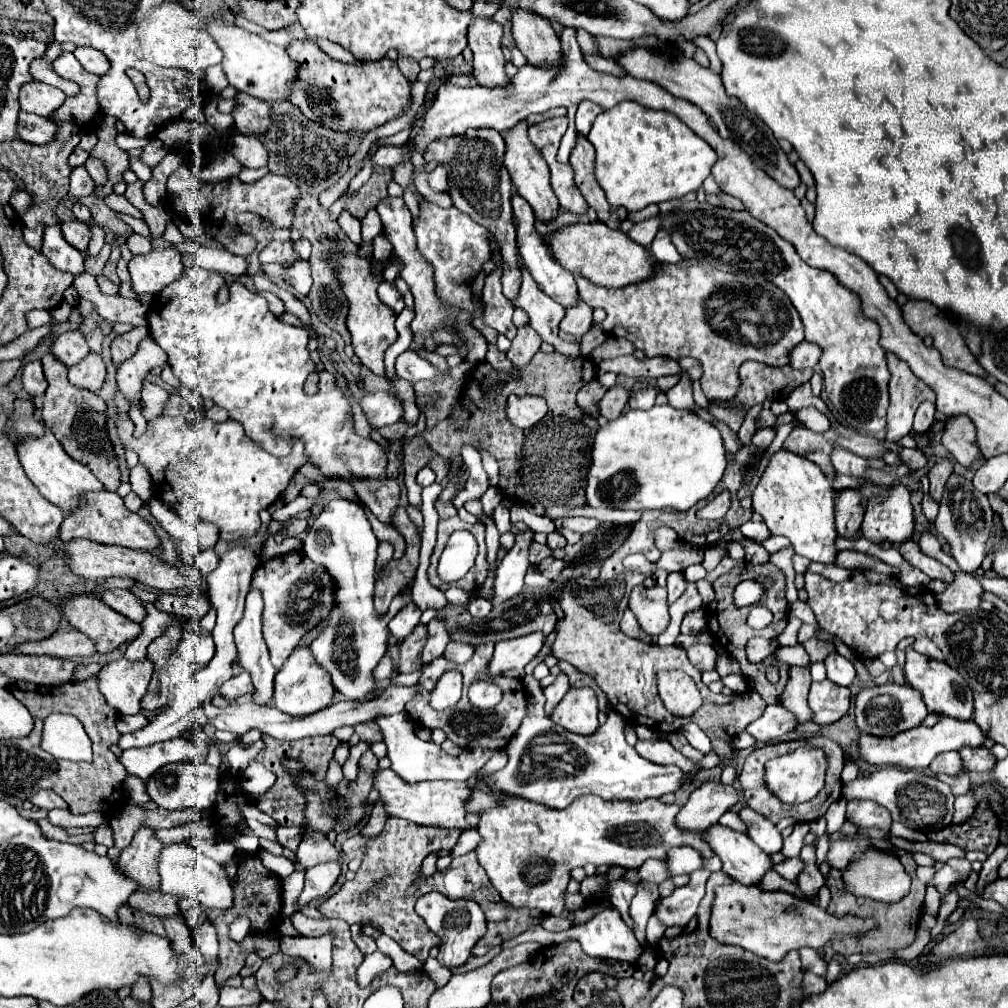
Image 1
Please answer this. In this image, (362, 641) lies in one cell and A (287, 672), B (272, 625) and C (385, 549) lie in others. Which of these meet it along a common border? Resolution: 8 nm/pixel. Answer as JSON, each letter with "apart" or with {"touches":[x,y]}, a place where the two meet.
{"A":{"touches":[323,668]},"B":{"touches":[331,579]},"C":{"touches":[376,557]}}

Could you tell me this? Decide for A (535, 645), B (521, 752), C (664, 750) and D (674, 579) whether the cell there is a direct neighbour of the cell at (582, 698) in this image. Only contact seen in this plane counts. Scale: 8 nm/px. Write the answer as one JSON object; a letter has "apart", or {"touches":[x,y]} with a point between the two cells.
{"A":"apart","B":{"touches":[572,732]},"C":"apart","D":"apart"}

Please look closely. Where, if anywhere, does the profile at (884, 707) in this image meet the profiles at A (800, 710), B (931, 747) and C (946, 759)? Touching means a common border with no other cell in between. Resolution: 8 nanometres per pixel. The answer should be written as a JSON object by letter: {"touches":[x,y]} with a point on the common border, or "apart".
{"A":"apart","B":{"touches":[891,735]},"C":"apart"}

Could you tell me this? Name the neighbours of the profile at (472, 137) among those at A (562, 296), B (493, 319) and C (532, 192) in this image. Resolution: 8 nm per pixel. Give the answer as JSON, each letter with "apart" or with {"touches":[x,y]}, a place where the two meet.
{"A":{"touches":[516,241]},"B":{"touches":[502,265]},"C":{"touches":[503,163]}}

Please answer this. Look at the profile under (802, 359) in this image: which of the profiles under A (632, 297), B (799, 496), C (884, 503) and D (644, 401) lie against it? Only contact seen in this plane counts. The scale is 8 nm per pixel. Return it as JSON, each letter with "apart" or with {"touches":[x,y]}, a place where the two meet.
{"A":{"touches":[792,348]},"B":"apart","C":"apart","D":"apart"}

